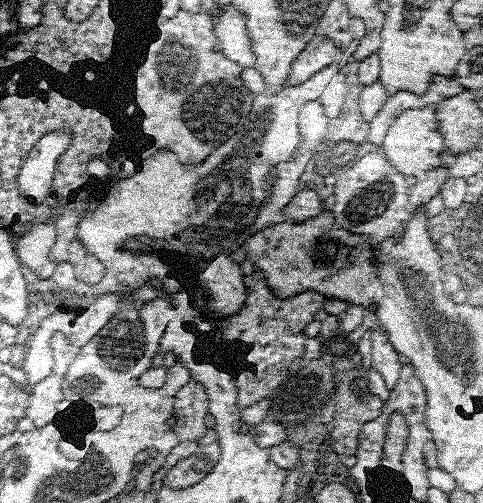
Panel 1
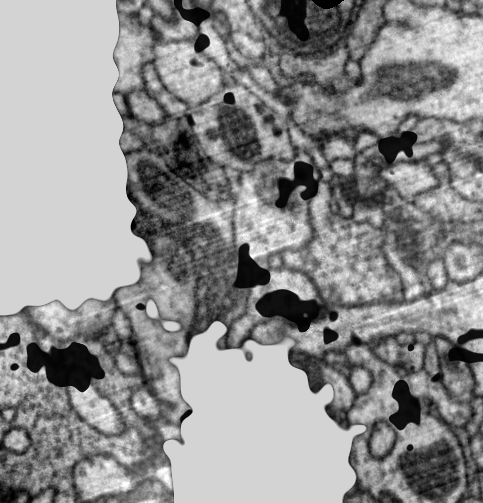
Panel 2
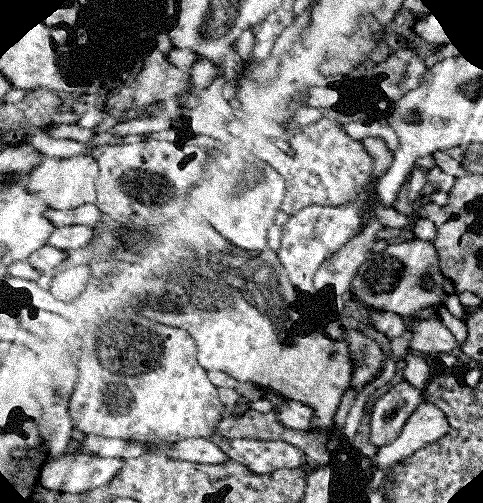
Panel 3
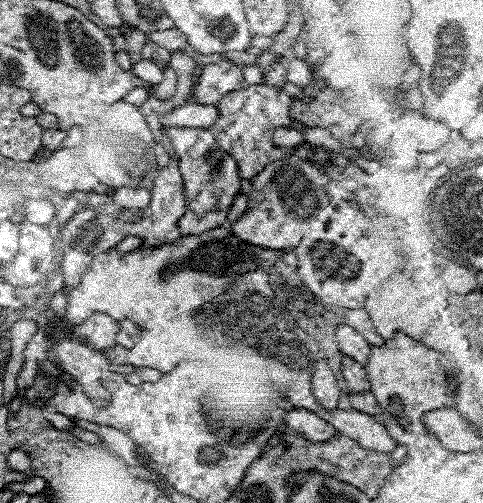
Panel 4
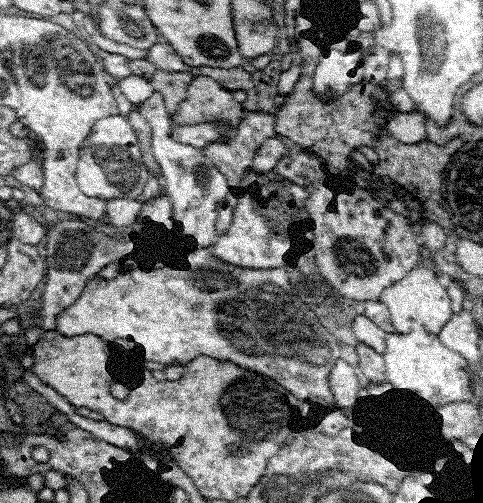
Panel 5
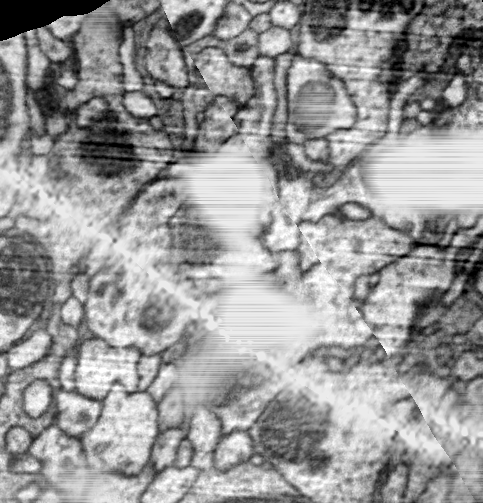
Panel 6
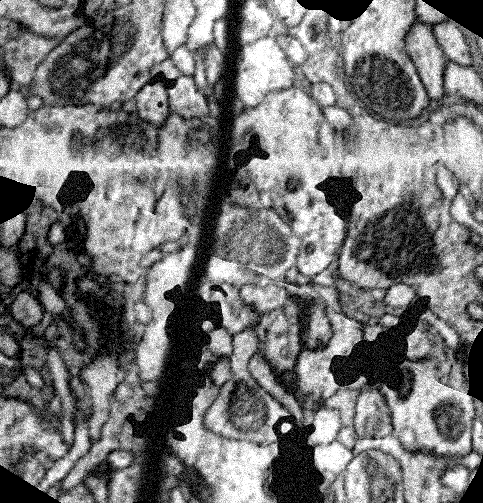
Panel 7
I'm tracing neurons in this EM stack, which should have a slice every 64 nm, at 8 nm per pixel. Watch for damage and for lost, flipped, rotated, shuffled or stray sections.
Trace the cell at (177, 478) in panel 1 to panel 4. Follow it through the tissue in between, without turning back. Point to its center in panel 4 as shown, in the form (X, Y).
(139, 9)

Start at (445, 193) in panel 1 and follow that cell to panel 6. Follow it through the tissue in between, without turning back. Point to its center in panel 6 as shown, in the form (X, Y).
(73, 313)

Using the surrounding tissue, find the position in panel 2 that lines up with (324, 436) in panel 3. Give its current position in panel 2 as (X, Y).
(143, 435)

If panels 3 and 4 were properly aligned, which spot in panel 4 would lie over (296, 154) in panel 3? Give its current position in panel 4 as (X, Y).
(279, 137)

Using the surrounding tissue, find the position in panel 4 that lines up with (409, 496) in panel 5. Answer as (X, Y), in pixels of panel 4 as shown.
(389, 499)

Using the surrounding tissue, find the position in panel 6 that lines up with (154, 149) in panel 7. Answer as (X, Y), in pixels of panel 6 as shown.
(262, 410)

